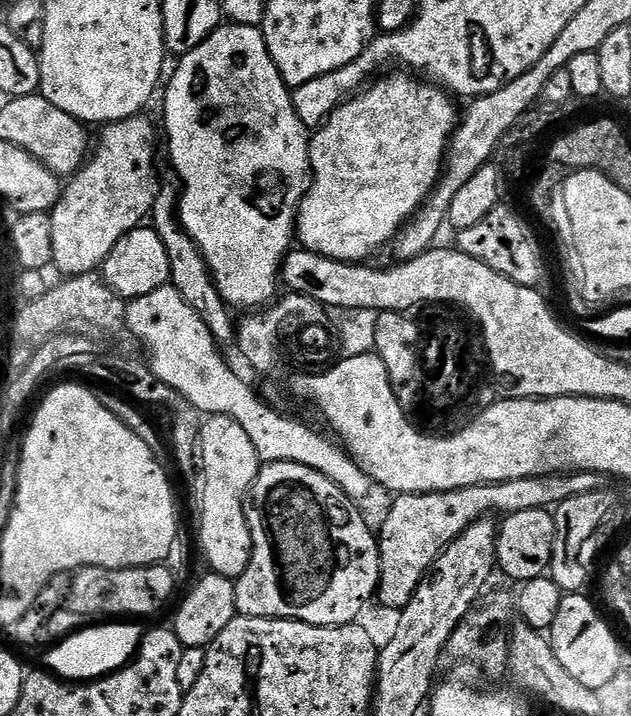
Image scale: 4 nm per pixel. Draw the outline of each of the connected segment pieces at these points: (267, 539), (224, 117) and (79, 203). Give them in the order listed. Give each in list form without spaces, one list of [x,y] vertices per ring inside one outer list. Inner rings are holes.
[[[290,462],[264,464],[260,469],[256,483],[246,497],[248,525],[252,531],[252,557],[245,575],[235,581],[236,610],[241,616],[267,616],[278,620],[301,620],[304,624],[317,624],[323,628],[334,628],[338,624],[356,622],[366,605],[377,595],[380,586],[380,542],[375,531],[368,529],[364,516],[359,512],[357,501],[338,494],[338,489],[330,478],[318,474],[318,470],[310,470],[310,466],[298,466]]]
[[[228,24],[227,26],[221,26],[216,29],[215,32],[206,38],[206,42],[202,42],[202,46],[198,46],[194,50],[190,50],[186,55],[179,57],[178,63],[180,64],[176,68],[176,73],[172,76],[172,81],[167,84],[163,89],[164,92],[164,128],[162,124],[162,132],[168,135],[168,156],[172,159],[172,168],[176,171],[176,176],[180,179],[180,184],[184,189],[180,192],[180,220],[178,220],[179,227],[184,228],[186,234],[194,240],[199,246],[201,253],[203,254],[205,261],[208,263],[208,268],[212,274],[213,279],[216,281],[217,289],[220,291],[222,299],[228,306],[233,309],[236,308],[248,308],[244,310],[260,310],[265,306],[271,305],[273,301],[277,299],[278,291],[282,284],[282,269],[284,267],[285,259],[293,247],[294,237],[296,236],[296,215],[300,209],[300,203],[304,201],[304,193],[308,190],[310,183],[310,173],[312,171],[312,163],[310,162],[310,150],[308,145],[310,143],[310,130],[302,122],[302,118],[298,118],[298,110],[294,106],[292,101],[292,94],[287,84],[284,83],[282,74],[278,74],[278,66],[274,66],[274,62],[270,58],[270,50],[266,50],[266,42],[264,41],[264,34],[260,28],[251,28],[250,26],[242,26],[241,24]]]
[[[141,114],[139,116],[131,116],[125,120],[117,120],[115,124],[103,125],[101,132],[104,133],[101,134],[100,141],[97,144],[95,141],[84,167],[63,185],[60,201],[56,203],[50,215],[54,230],[54,258],[52,259],[52,264],[58,271],[64,272],[60,274],[65,277],[81,276],[87,272],[96,272],[103,265],[104,260],[110,254],[110,250],[114,250],[114,246],[118,246],[120,239],[126,234],[130,234],[135,228],[141,227],[147,221],[144,219],[151,214],[152,207],[156,204],[156,132],[158,136],[158,128],[157,125],[155,128],[146,117],[147,115]]]

